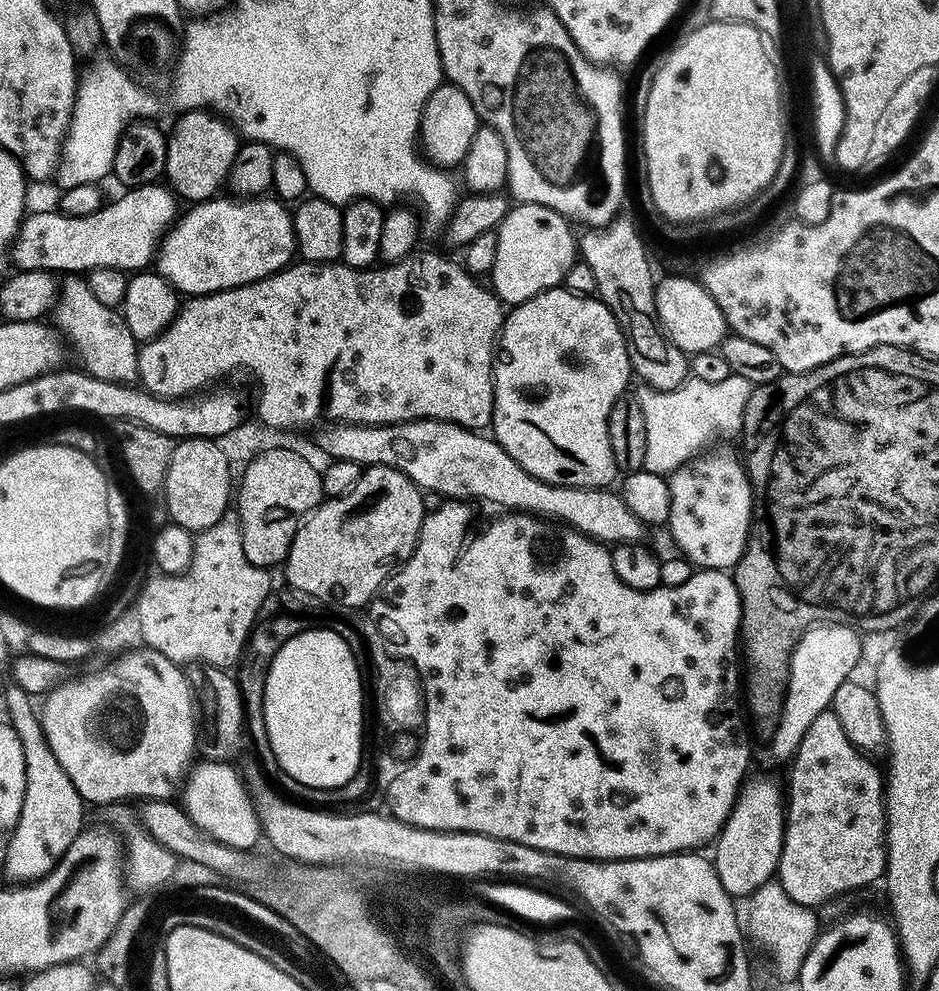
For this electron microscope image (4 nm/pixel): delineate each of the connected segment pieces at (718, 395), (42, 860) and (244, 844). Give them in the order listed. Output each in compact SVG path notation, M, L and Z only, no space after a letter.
M730 375L724 382L713 383L688 378L676 389L661 392L649 386L638 392L646 422L646 454L643 471L667 477L689 460L711 449L719 436L730 436L741 429L746 402L753 384L741 376Z
M47 742L40 744L25 743L24 757L26 758L26 794L22 798L22 814L11 825L12 837L8 840L8 849L4 852L4 872L12 882L35 882L42 879L52 871L52 867L66 854L66 850L78 838L78 834L84 831L84 808L86 802L78 794L74 782L70 782L70 774L62 770L58 758L50 750Z
M204 760L198 764L189 771L182 785L184 811L205 835L218 843L234 848L255 849L255 844L262 840L262 829L243 776L228 762Z

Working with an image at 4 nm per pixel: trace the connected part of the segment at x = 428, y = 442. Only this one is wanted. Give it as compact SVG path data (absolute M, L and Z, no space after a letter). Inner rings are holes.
M425 418L423 420L406 420L402 424L345 424L343 422L332 422L327 426L321 427L320 433L315 433L314 439L318 446L322 446L322 450L326 450L326 454L330 454L333 460L349 460L361 466L371 466L373 464L381 464L387 468L397 468L402 474L406 474L406 478L410 478L416 483L416 487L423 490L425 493L437 492L440 496L456 496L457 501L473 502L472 500L489 500L492 504L501 504L504 510L511 510L516 514L531 514L537 518L545 518L549 516L552 520L561 520L562 523L568 524L569 529L584 533L585 536L590 536L594 540L603 542L608 546L618 544L632 544L640 535L646 531L645 525L642 524L628 508L621 493L616 490L605 490L603 488L567 488L561 484L547 484L538 478L534 478L526 470L522 470L522 466L518 466L518 462L514 462L514 458L510 458L510 454L506 454L506 450L500 444L497 444L495 439L489 438L487 435L481 434L479 431L471 428L465 428L462 424L454 424L451 420L433 420Z

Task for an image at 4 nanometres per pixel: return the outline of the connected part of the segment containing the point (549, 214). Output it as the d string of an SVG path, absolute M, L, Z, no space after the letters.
M517 203L509 207L508 217L496 232L498 258L494 258L490 273L491 287L505 305L521 304L565 283L564 275L578 260L578 240L568 228L569 221L541 204Z

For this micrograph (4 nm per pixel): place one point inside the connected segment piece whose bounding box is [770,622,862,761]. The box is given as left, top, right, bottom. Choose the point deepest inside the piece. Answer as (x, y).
(824, 658)

